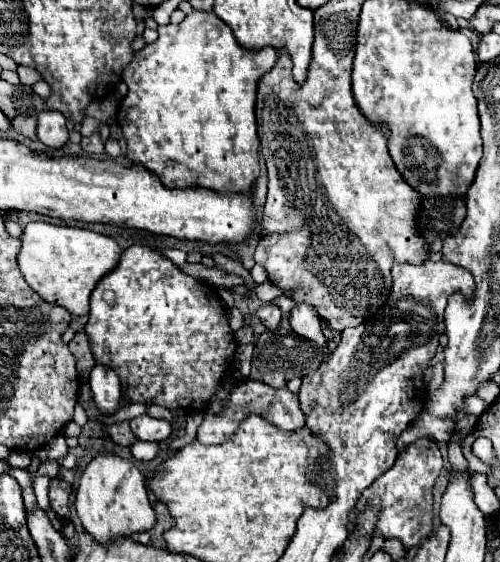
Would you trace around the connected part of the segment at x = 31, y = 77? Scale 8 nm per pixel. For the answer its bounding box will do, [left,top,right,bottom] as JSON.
[16,65,42,85]

